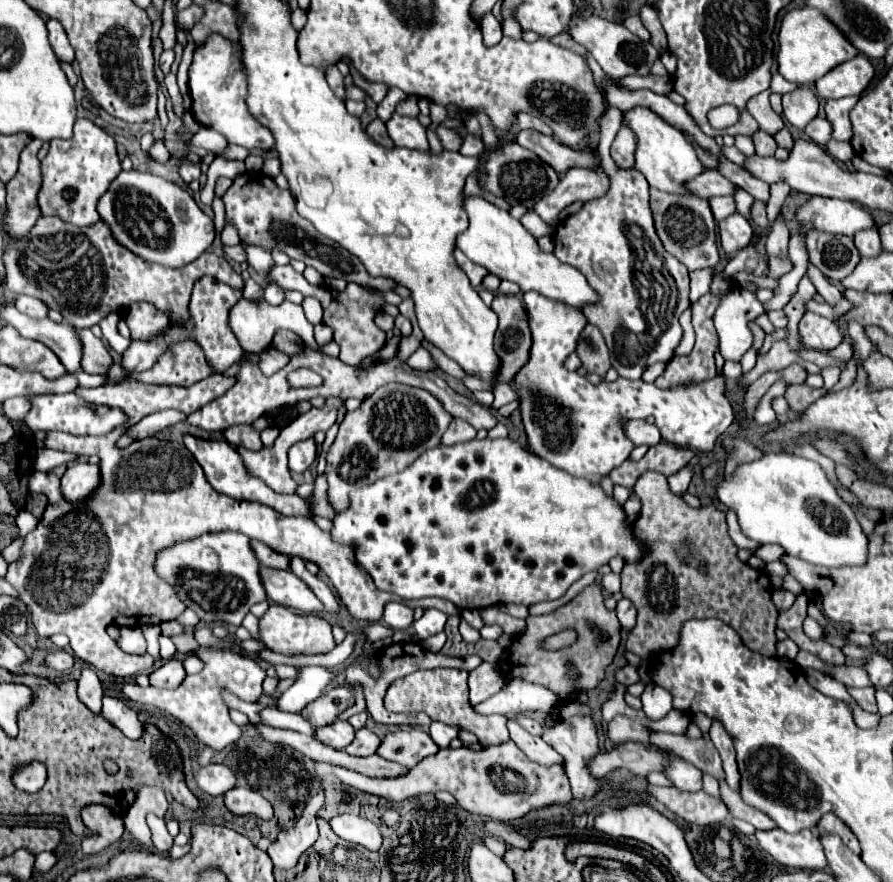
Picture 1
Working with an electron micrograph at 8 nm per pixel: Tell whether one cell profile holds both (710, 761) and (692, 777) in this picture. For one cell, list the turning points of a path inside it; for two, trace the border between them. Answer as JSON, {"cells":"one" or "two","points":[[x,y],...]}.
{"cells":"two","points":[[657,750],[660,748],[673,750],[682,758],[694,764],[703,774]]}

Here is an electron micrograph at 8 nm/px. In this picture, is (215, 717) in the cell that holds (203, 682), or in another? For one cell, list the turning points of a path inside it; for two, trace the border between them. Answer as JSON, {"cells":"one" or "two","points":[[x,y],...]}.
{"cells":"one","points":[[205,700]]}

